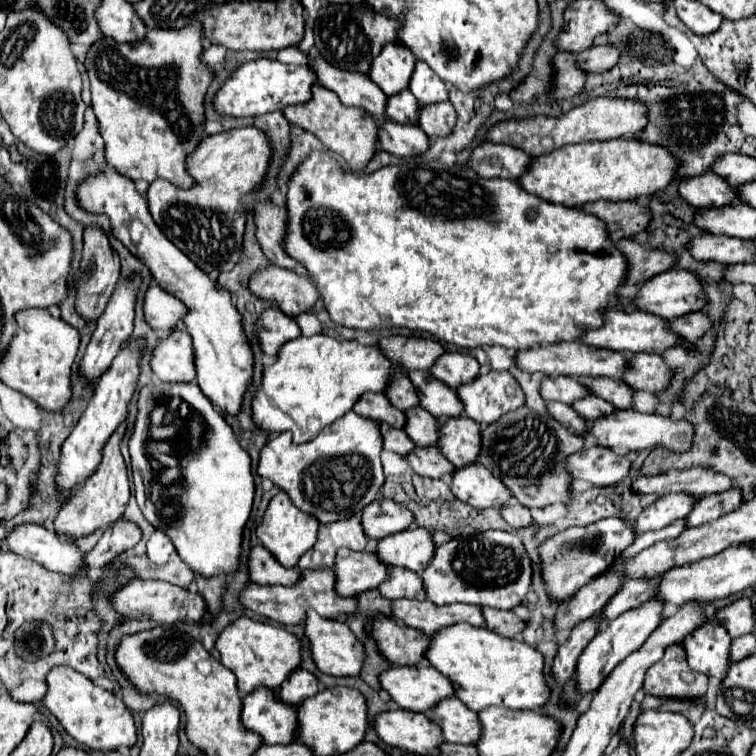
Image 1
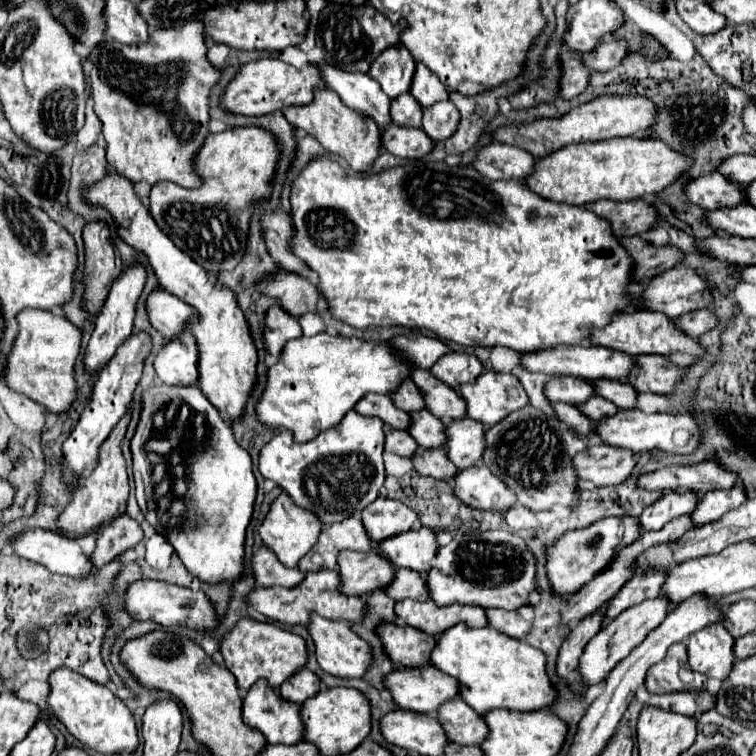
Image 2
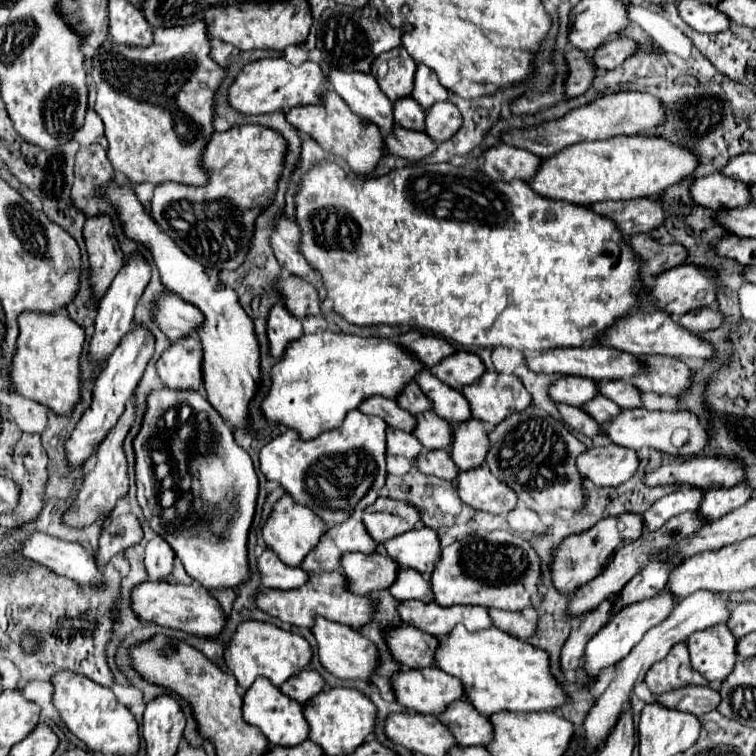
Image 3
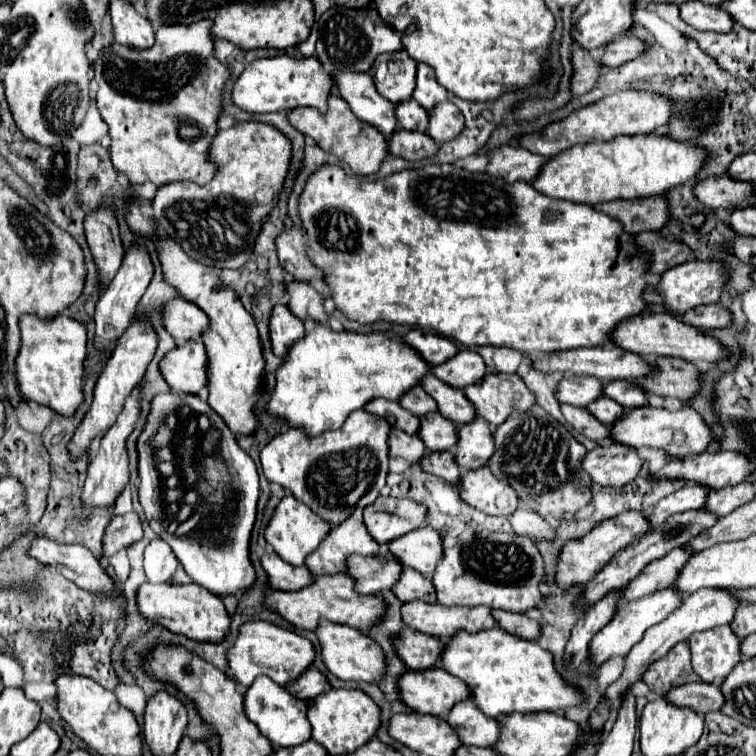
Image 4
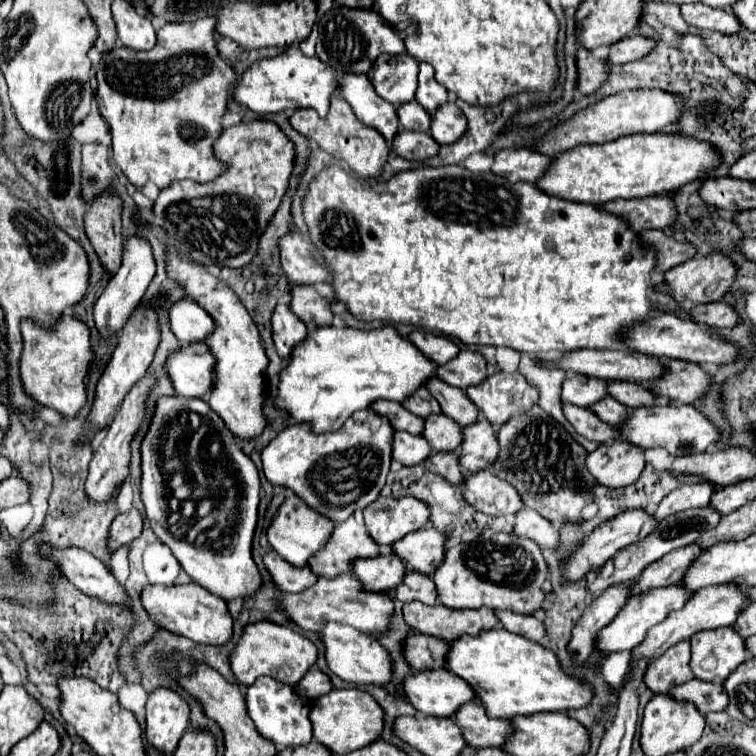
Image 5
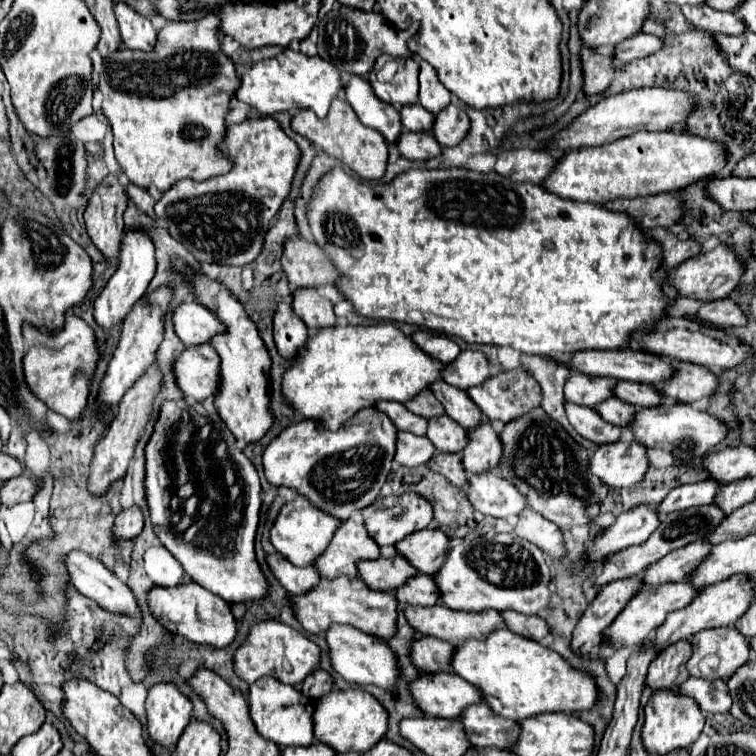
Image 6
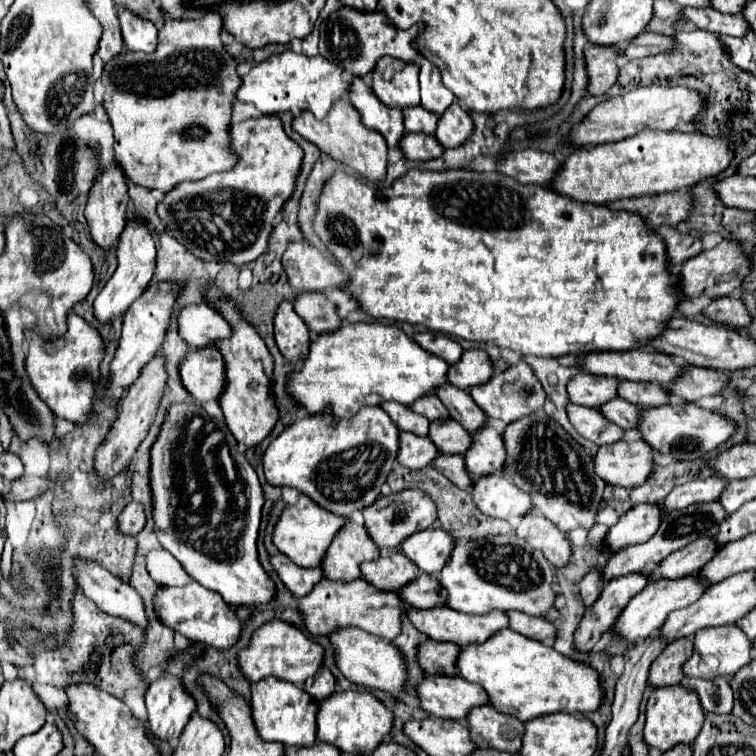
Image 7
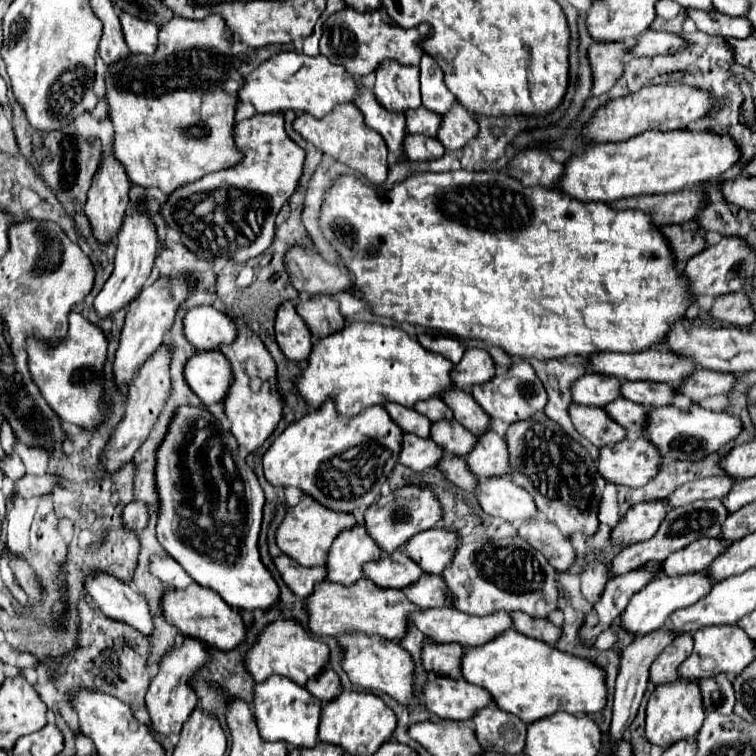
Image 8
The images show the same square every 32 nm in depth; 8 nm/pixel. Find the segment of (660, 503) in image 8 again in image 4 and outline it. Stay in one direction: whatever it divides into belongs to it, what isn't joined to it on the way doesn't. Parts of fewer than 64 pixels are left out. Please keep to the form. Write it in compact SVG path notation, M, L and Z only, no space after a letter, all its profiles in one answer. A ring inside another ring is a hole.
M634 510L634 512L626 512L626 514L618 514L618 518L610 518L606 522L600 522L592 532L588 532L584 538L574 540L570 544L564 546L562 556L558 560L556 566L556 582L562 588L570 588L574 584L582 584L588 582L590 576L594 576L598 570L602 570L602 566L606 566L606 562L610 562L610 558L622 548L628 546L630 542L636 542L638 538L642 538L646 532L650 532L650 522L646 522L646 514Z

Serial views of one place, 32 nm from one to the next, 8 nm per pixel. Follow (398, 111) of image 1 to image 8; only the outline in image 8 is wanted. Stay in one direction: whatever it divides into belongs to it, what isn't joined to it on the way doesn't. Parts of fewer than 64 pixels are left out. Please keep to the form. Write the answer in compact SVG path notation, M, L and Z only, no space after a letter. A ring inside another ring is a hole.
M424 106L418 110L410 110L410 114L406 114L406 128L410 134L436 136L440 124L442 124L442 116L426 110ZM418 128L432 128L432 130L418 130Z

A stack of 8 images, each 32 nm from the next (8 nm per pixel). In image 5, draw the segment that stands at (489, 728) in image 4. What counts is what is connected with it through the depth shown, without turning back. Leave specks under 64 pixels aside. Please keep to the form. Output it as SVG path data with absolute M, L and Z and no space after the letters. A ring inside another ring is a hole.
M470 702L462 706L454 714L454 722L460 726L462 734L466 736L466 744L474 748L488 748L488 746L504 746L512 734L512 722L502 718L490 718L484 706L478 702Z

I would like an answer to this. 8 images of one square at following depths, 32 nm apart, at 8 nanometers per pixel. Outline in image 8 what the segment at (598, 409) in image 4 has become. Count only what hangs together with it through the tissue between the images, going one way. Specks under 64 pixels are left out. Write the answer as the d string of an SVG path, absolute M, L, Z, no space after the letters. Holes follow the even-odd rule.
M618 398L610 406L604 406L604 410L608 410L608 416L614 418L626 430L632 430L638 434L642 434L646 430L646 420L648 420L648 412L650 412L646 406L640 406L626 398Z

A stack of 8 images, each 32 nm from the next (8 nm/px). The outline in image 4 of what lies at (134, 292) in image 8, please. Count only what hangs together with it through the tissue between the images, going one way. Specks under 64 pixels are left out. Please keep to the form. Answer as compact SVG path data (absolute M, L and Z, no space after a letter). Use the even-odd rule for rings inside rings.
M138 242L130 244L124 254L118 274L110 280L110 284L102 292L100 300L96 302L94 322L96 322L96 346L98 348L110 348L112 342L116 342L118 336L128 328L128 324L136 312L136 306L138 306L142 294L146 292L152 276L154 276L154 264L152 264L148 248Z

